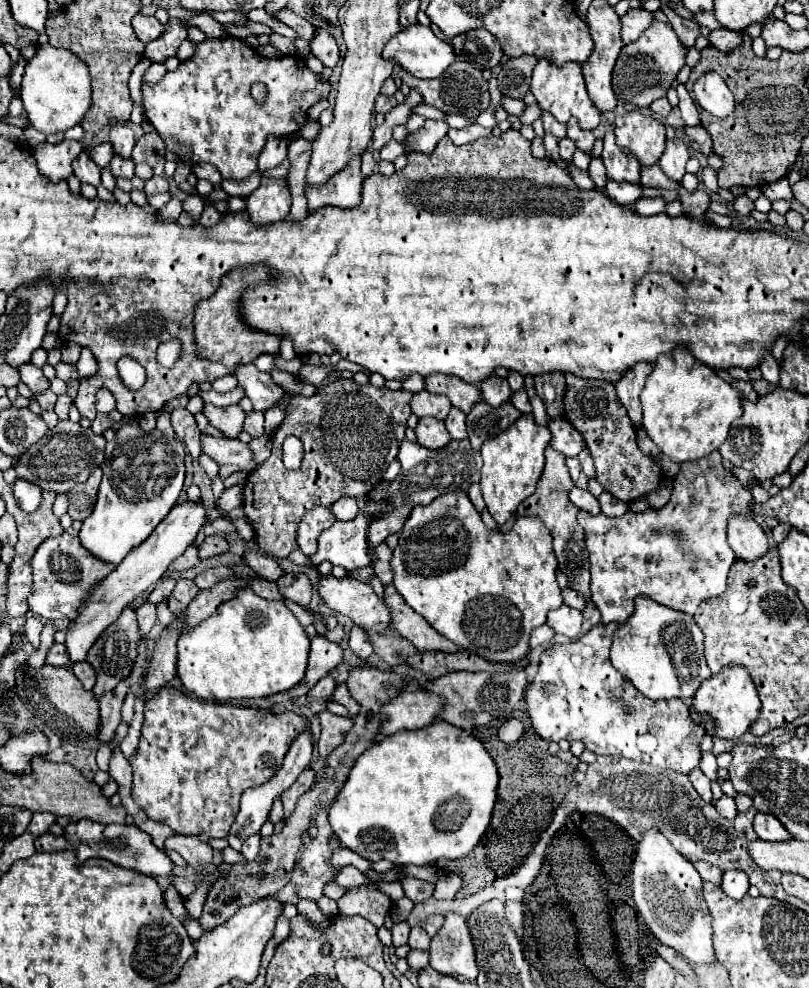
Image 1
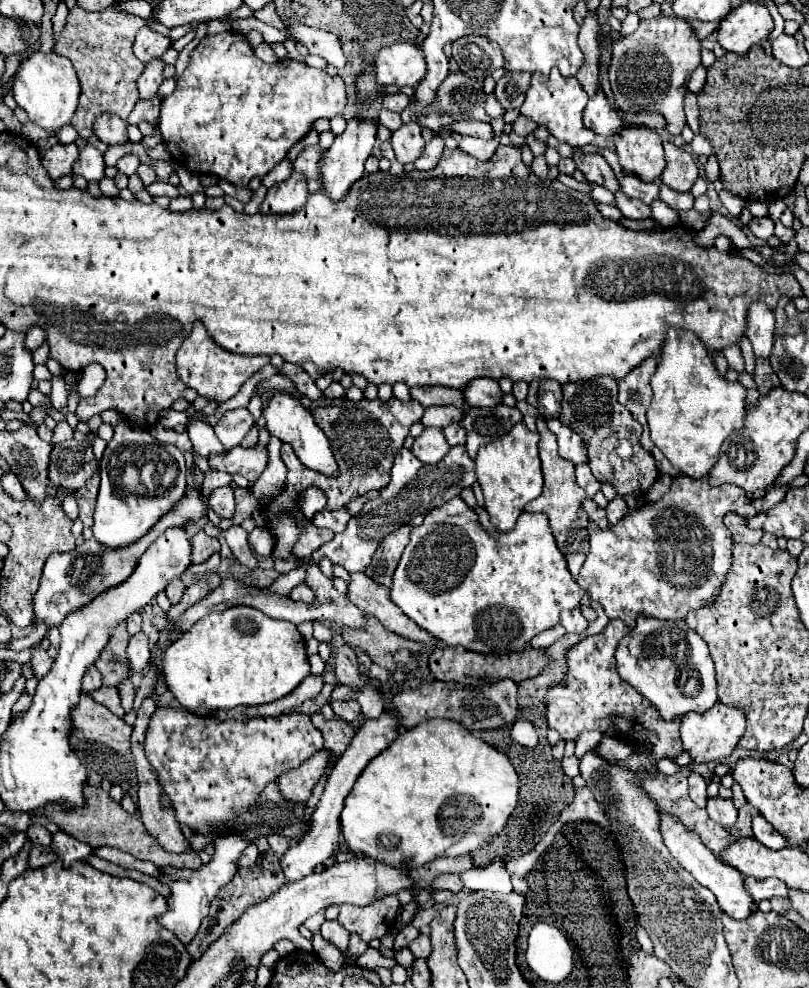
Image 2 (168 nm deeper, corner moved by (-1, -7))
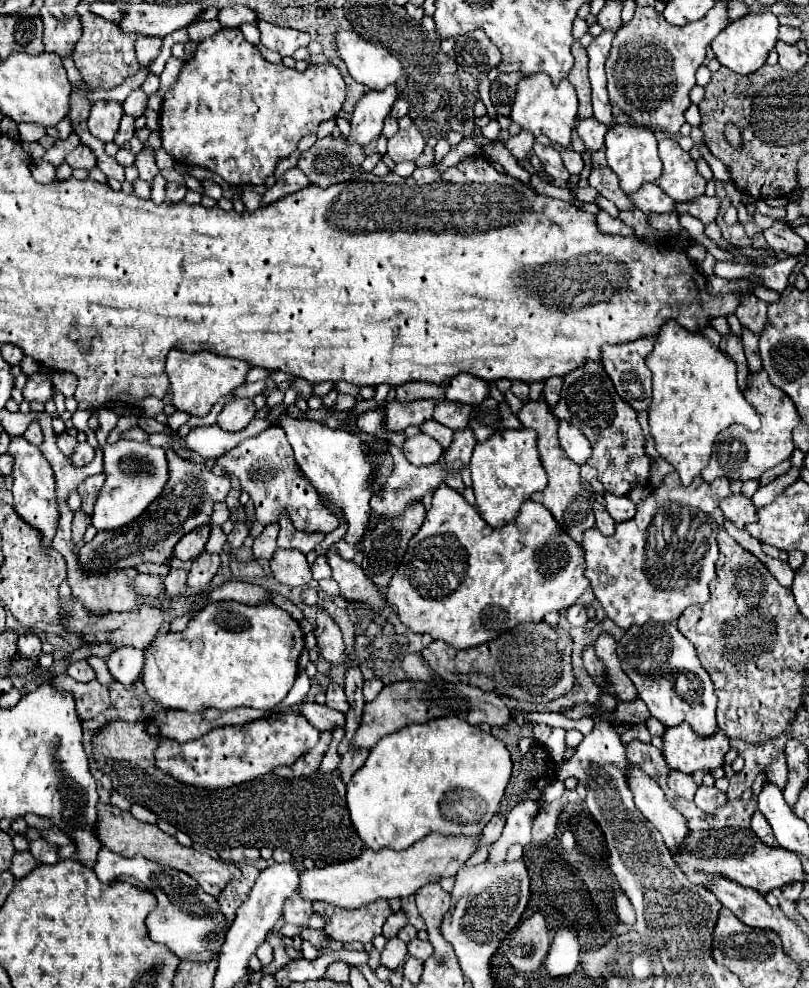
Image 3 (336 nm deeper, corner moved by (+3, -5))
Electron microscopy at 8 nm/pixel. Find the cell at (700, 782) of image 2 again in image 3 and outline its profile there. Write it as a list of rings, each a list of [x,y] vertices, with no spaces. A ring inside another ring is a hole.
[[[671,770],[667,782],[669,782],[669,788],[675,790],[681,798],[693,800],[693,794],[697,792],[697,784],[695,784],[695,780],[693,780],[691,774],[681,774],[677,770]]]

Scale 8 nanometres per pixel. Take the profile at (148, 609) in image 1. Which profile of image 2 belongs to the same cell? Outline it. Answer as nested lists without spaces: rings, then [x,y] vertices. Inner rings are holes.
[[[139,632],[135,634],[131,640],[129,640],[129,646],[127,646],[127,656],[129,656],[129,666],[131,666],[131,672],[141,672],[149,658],[151,658],[151,648],[149,648],[149,638]]]

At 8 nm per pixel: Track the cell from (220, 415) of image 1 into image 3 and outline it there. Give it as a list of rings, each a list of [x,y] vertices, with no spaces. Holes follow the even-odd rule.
[[[235,398],[225,404],[223,412],[217,418],[217,426],[227,432],[243,430],[255,416],[255,406],[249,398]]]

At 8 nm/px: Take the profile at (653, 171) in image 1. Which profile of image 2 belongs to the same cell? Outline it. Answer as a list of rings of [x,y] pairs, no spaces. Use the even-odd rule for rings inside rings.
[[[661,184],[661,200],[671,206],[673,210],[681,210],[681,212],[687,212],[693,208],[693,194],[685,194],[685,192],[673,192],[671,188],[665,188],[665,184]]]

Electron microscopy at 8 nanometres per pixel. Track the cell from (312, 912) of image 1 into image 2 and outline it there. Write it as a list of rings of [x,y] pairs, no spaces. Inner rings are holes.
[[[315,934],[311,942],[313,942],[313,948],[315,948],[315,952],[319,954],[319,960],[323,962],[325,968],[329,968],[329,970],[333,970],[333,972],[341,970],[341,966],[343,966],[343,956],[341,956],[341,952],[339,952],[337,946],[333,946],[333,944],[329,944],[327,940],[323,940],[321,934]]]

